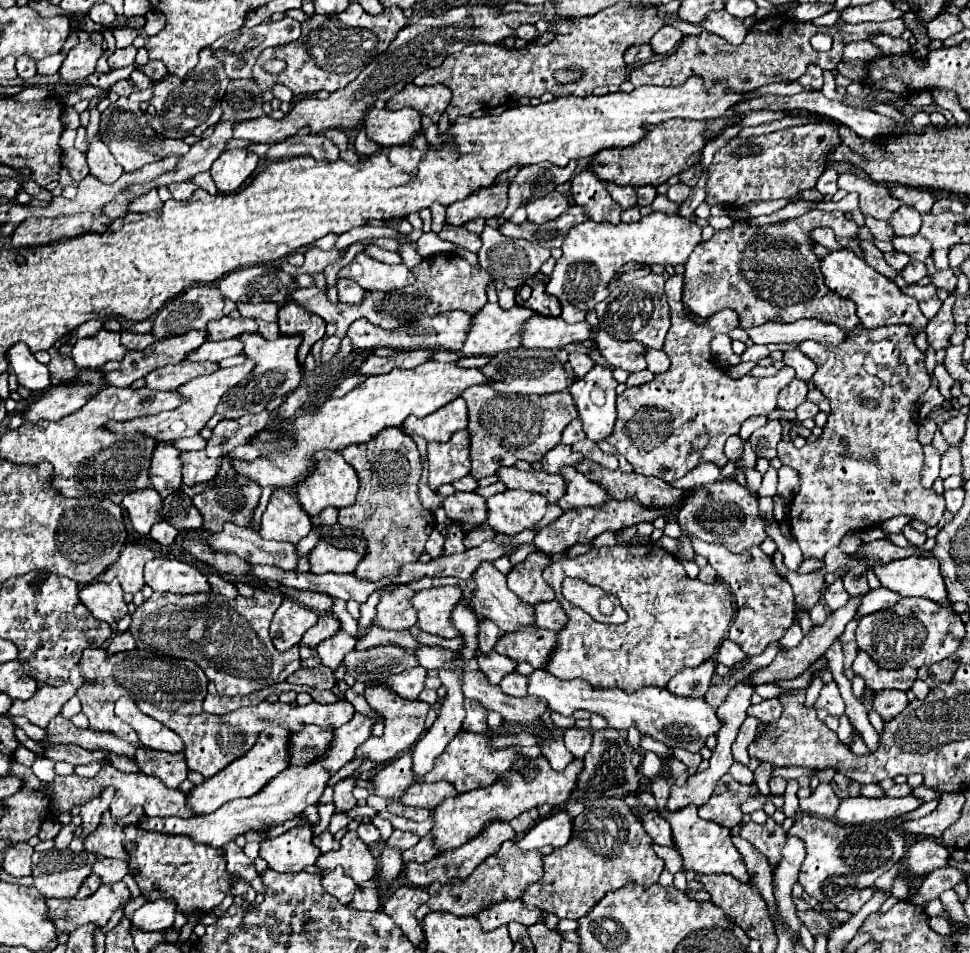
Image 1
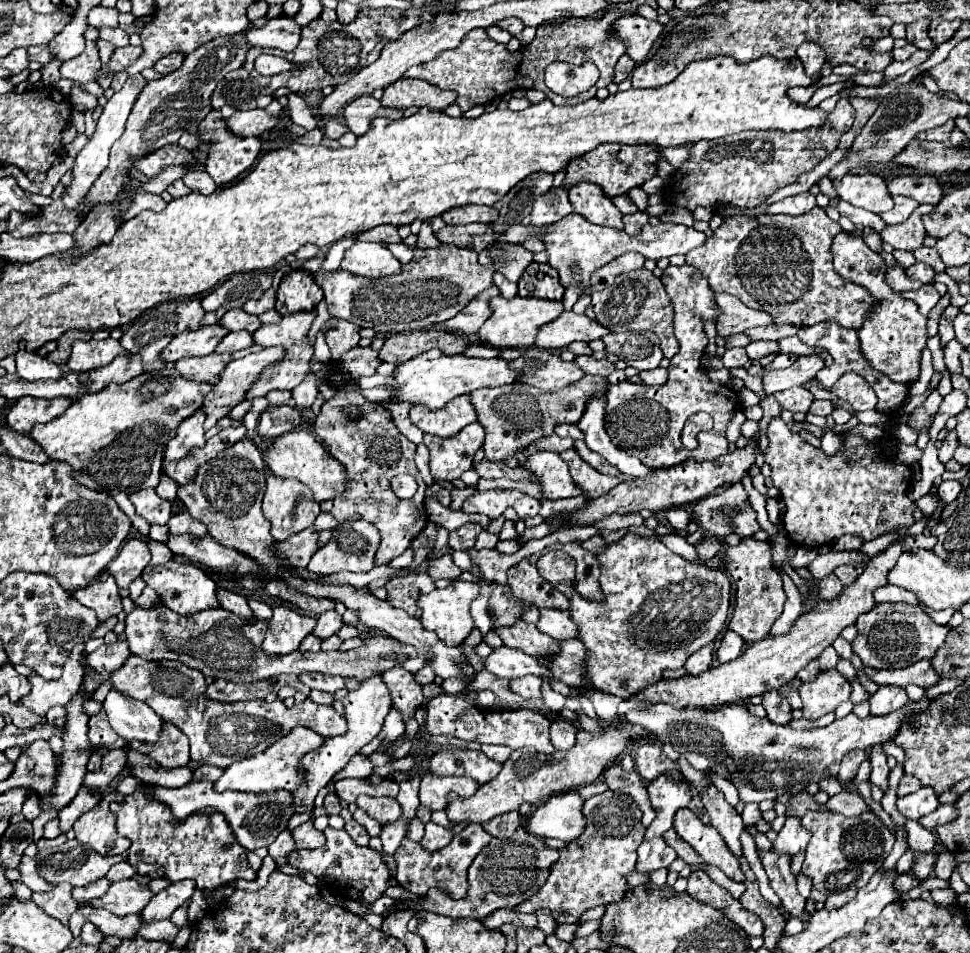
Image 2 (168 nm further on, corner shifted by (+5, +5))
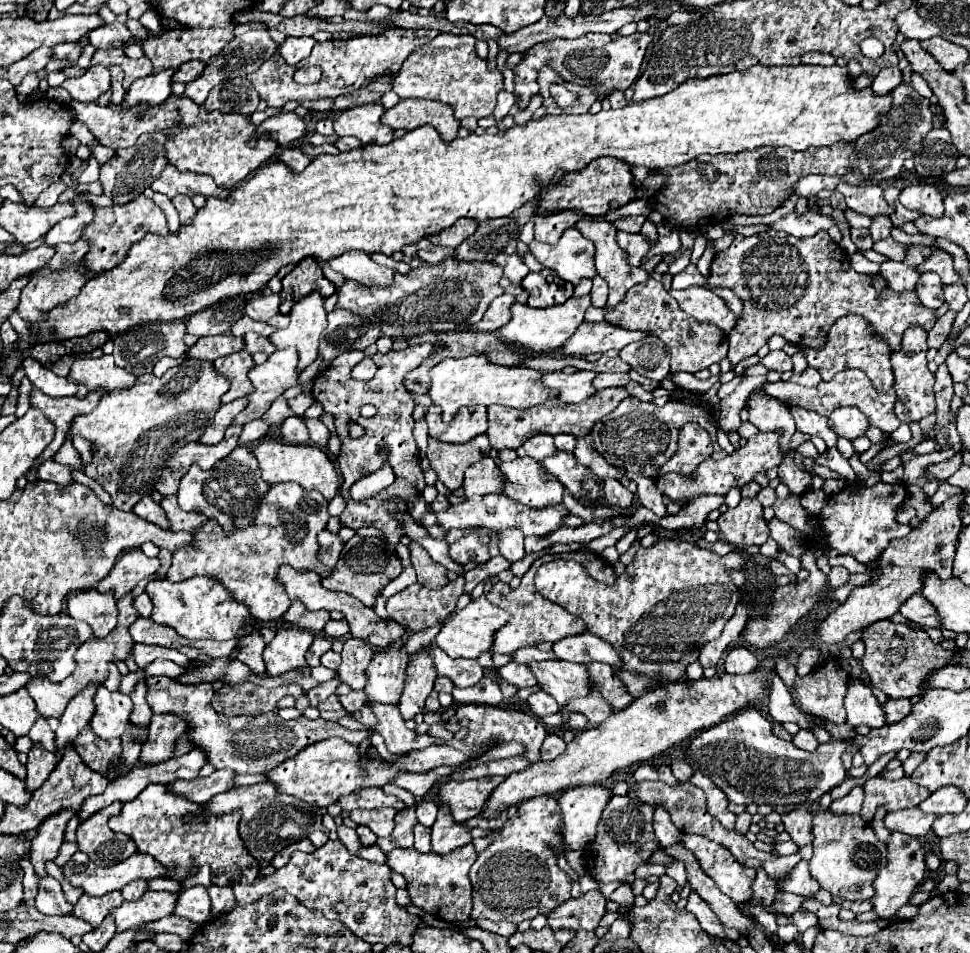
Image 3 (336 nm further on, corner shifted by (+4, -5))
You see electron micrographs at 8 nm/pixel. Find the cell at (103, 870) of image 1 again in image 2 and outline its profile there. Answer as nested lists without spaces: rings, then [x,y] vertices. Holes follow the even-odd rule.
[[[120,862],[120,864],[116,864],[116,866],[110,868],[110,872],[106,874],[106,878],[108,878],[110,882],[118,882],[118,880],[128,880],[128,878],[132,878],[134,874],[136,874],[136,870],[134,870],[132,864]]]

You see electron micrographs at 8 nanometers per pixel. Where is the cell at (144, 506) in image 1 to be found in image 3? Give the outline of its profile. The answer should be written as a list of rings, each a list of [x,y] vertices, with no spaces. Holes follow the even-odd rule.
[[[143,496],[143,498],[133,506],[133,512],[135,512],[137,516],[141,516],[143,520],[161,526],[163,530],[169,528],[169,522],[167,522],[167,518],[165,518],[163,508],[161,508],[157,502],[153,502],[151,496]]]

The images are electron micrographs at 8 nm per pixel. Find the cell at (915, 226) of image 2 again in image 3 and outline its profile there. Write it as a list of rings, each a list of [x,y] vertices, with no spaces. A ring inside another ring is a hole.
[[[893,238],[879,240],[879,242],[873,244],[873,250],[881,252],[881,254],[885,254],[885,256],[889,256],[891,260],[897,260],[897,262],[903,262],[903,258],[907,256],[907,248],[909,248],[909,246],[899,244],[899,242],[895,242]]]

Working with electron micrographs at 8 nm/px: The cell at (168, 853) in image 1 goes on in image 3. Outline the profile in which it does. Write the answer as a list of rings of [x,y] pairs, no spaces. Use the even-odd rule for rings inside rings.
[[[151,784],[147,786],[135,800],[125,802],[117,816],[111,816],[109,828],[113,832],[121,832],[135,840],[137,850],[143,854],[151,854],[157,862],[161,862],[169,872],[171,880],[185,880],[195,876],[199,866],[207,864],[211,868],[211,882],[215,886],[233,886],[245,874],[245,882],[251,884],[259,876],[259,862],[245,850],[239,834],[239,812],[227,816],[213,816],[207,822],[201,816],[201,806],[191,804],[181,796],[173,796],[165,786]],[[185,814],[193,814],[189,824],[183,822]]]

